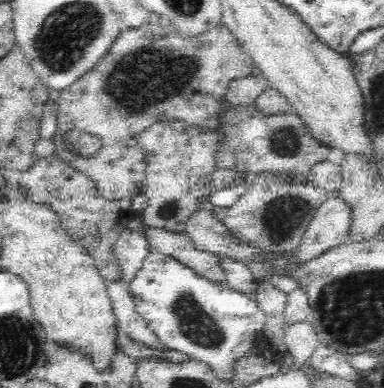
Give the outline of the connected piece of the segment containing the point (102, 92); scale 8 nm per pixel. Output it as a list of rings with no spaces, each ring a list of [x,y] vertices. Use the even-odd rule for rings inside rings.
[[[152,17],[141,28],[127,28],[118,34],[117,39],[106,55],[95,64],[92,71],[86,72],[72,85],[62,90],[57,104],[57,130],[51,137],[55,153],[60,161],[90,176],[98,184],[98,193],[108,200],[133,198],[145,179],[146,156],[138,143],[138,135],[147,127],[164,120],[184,121],[201,131],[215,131],[219,124],[219,109],[227,105],[226,91],[234,79],[248,77],[255,64],[252,58],[242,50],[238,40],[222,23],[208,33],[198,37],[181,37],[174,35],[166,19]],[[78,129],[98,136],[101,148],[90,159],[80,157],[64,149],[64,133]]]

